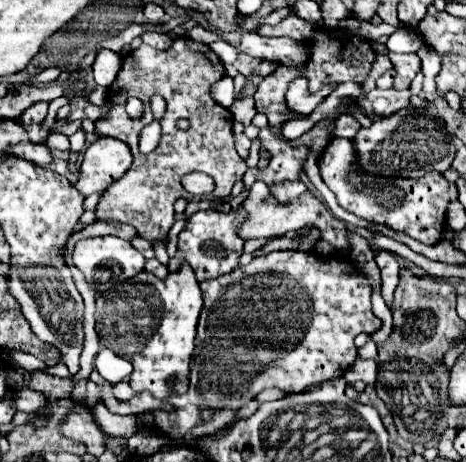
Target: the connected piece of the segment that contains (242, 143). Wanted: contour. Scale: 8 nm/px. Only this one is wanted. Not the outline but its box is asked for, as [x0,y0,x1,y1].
[234,133,250,159]

